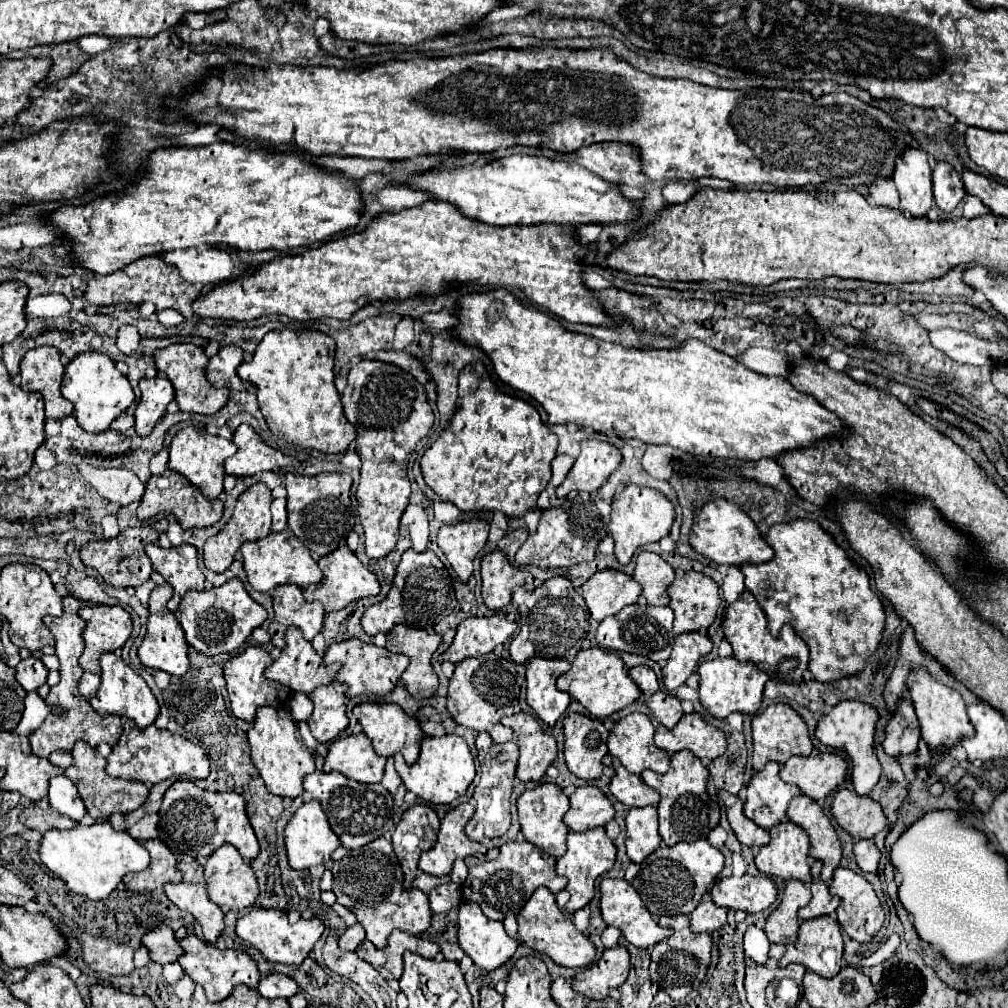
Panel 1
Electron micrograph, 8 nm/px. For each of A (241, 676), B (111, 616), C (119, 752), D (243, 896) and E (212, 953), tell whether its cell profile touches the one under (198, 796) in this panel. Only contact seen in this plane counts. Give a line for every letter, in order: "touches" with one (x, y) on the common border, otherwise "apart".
A: apart
B: apart
C: touches (182, 778)
D: touches (233, 847)
E: apart

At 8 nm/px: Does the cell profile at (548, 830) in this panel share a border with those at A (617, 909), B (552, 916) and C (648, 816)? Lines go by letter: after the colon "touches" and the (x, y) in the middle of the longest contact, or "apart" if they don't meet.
A: apart
B: apart
C: apart

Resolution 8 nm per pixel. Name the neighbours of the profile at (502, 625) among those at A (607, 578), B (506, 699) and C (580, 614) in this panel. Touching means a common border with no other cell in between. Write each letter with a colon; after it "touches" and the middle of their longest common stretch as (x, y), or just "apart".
A: apart
B: touches (473, 656)
C: touches (516, 631)

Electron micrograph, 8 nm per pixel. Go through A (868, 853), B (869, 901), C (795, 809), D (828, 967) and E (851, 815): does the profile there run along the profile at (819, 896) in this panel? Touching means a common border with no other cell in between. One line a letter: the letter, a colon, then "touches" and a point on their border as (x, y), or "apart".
A: apart
B: touches (835, 897)
C: touches (823, 880)
D: touches (816, 917)
E: apart

